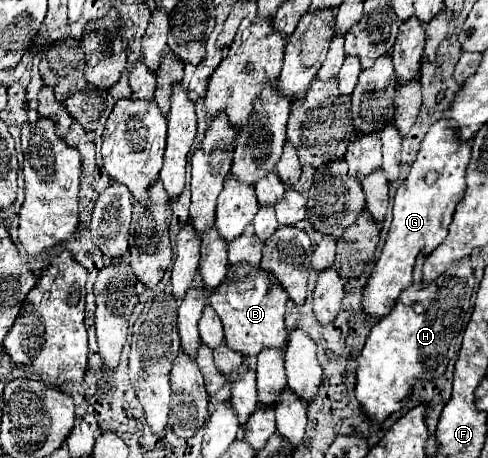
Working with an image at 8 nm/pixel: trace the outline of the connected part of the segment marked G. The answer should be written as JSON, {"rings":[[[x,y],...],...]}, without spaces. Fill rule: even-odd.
{"rings":[[[438,120],[430,126],[420,144],[418,158],[412,164],[408,178],[398,186],[394,196],[394,218],[386,244],[376,260],[372,276],[362,290],[362,316],[364,322],[376,324],[384,318],[400,292],[412,284],[412,268],[418,254],[430,254],[446,236],[456,204],[464,196],[466,166],[470,162],[470,144],[458,140],[452,120]]]}

